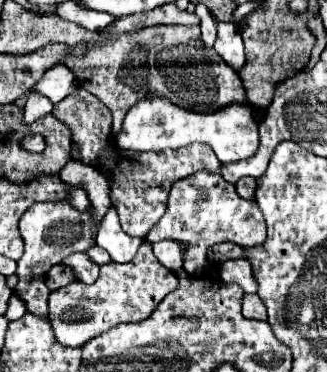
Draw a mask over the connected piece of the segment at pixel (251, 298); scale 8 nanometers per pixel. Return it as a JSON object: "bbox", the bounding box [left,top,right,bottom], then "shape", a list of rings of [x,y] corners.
{"bbox":[242,295,266,319],"shape":[[[244,295],[242,299],[242,315],[250,319],[266,319],[266,307],[258,295]]]}

